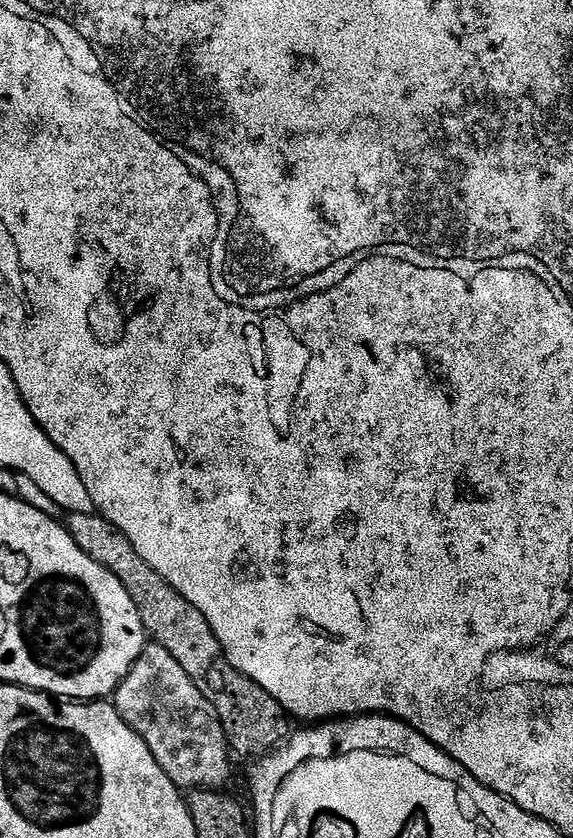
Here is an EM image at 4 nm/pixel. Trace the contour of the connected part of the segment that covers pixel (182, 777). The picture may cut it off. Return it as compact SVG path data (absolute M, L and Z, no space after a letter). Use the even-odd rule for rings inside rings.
M155 642L149 643L142 650L138 662L126 674L114 693L116 713L143 738L146 746L154 754L158 766L166 770L170 782L174 782L181 790L215 789L224 790L228 787L228 779L232 776L233 753L230 751L228 736L223 724L215 713L214 707L202 696L200 690L191 681L188 670L179 665L178 659Z

